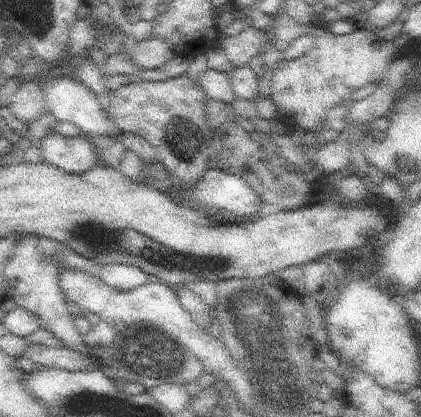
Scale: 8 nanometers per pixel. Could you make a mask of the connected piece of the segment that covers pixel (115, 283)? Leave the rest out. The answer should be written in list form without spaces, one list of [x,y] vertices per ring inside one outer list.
[[[104,264],[104,266],[100,266],[100,272],[96,276],[104,284],[108,284],[120,292],[130,292],[140,284],[156,280],[150,274],[146,274],[144,270],[140,270],[136,266],[126,266],[126,264]]]

